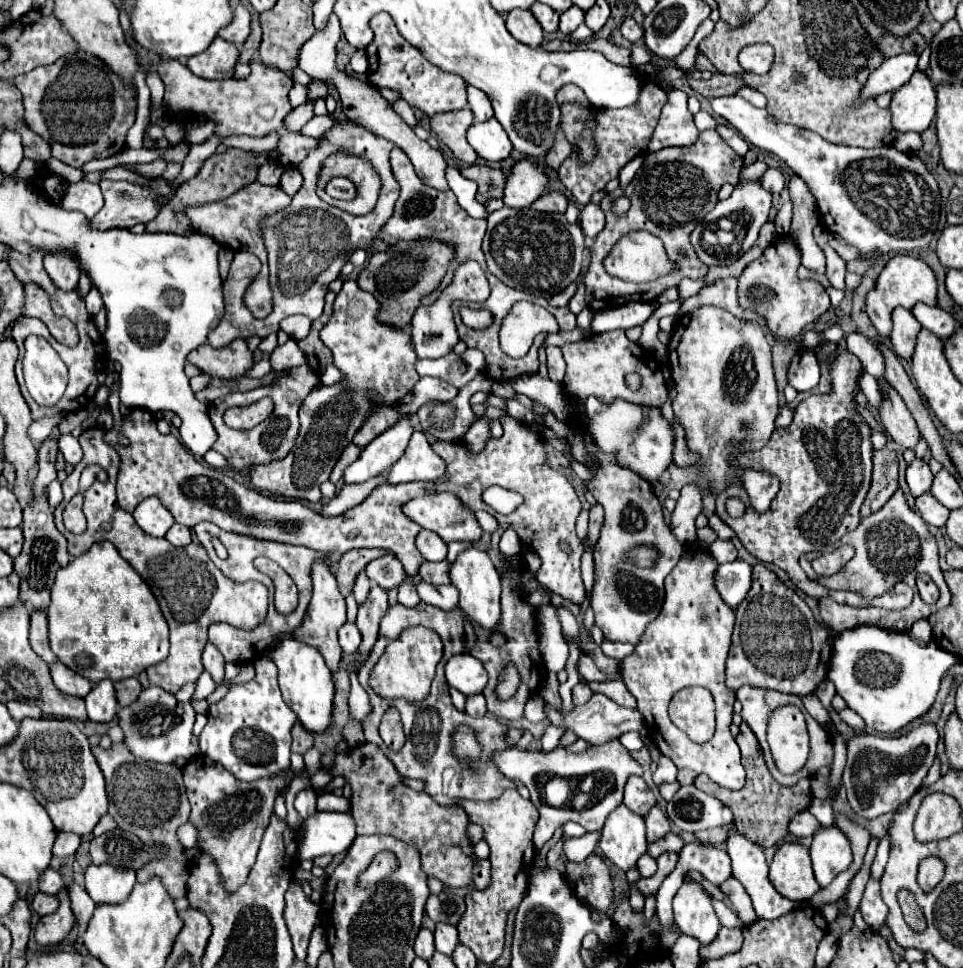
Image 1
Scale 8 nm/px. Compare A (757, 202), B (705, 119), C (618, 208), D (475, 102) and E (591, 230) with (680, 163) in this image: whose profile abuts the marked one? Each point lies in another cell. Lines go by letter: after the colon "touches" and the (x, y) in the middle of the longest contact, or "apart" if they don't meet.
A: touches (692, 232)
B: touches (707, 129)
C: touches (612, 201)
D: apart
E: touches (604, 222)

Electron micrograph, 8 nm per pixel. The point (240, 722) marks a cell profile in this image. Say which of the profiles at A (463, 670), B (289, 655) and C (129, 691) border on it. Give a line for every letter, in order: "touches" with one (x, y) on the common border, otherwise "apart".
A: apart
B: touches (280, 688)
C: apart

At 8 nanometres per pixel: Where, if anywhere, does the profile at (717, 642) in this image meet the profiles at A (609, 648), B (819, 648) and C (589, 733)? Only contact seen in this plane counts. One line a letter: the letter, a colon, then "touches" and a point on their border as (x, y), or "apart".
A: touches (628, 655)
B: touches (728, 654)
C: touches (642, 716)

